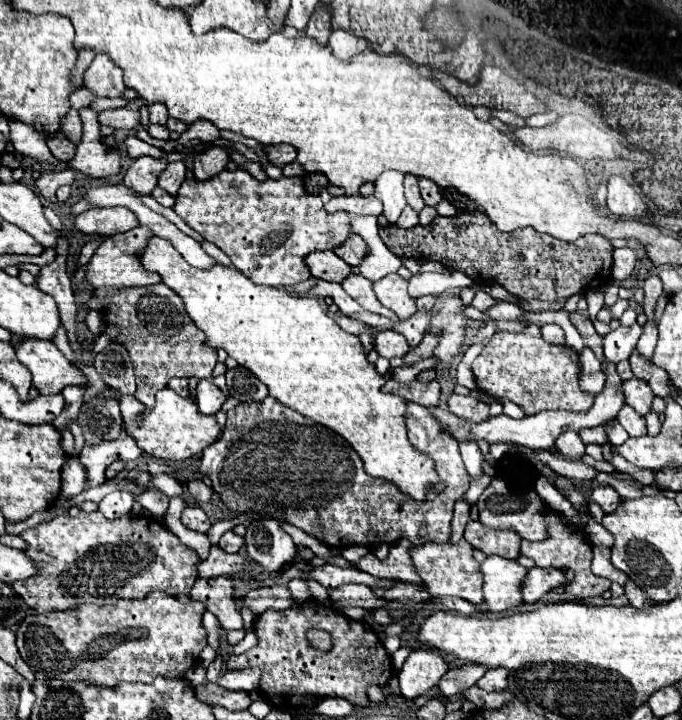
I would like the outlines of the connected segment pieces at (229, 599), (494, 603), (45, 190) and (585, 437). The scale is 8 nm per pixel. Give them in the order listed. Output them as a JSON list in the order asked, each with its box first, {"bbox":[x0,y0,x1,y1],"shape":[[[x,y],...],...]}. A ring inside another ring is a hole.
[{"bbox":[190,575,244,629],"shape":[[[230,575],[198,579],[190,591],[190,599],[202,601],[210,613],[214,613],[222,625],[222,629],[244,629],[240,611],[234,601],[234,585]]]},{"bbox":[482,555,528,613],"shape":[[[490,555],[482,563],[484,573],[484,597],[486,607],[492,613],[508,611],[516,605],[522,605],[522,581],[528,573],[518,561],[504,559],[498,555]]]},{"bbox":[36,169,76,203],"shape":[[[64,169],[64,171],[54,171],[54,173],[44,173],[38,181],[36,181],[36,187],[40,189],[40,193],[56,203],[56,189],[62,187],[62,185],[72,185],[76,179],[76,173],[74,169]]]},{"bbox":[578,425,608,445],"shape":[[[598,425],[598,427],[590,427],[590,429],[580,429],[578,435],[580,435],[580,439],[584,441],[584,445],[588,445],[588,443],[596,443],[596,445],[604,445],[604,443],[608,443],[606,431],[604,431],[602,425]]]}]

